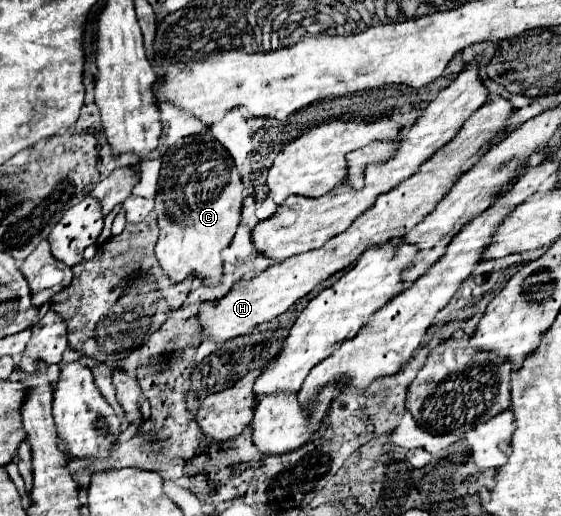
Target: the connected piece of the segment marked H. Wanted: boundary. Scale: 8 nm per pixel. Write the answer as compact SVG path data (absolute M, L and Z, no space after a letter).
M494 95L470 119L466 119L462 129L450 143L440 147L428 161L424 161L422 167L412 177L408 177L388 193L380 195L376 203L370 209L366 209L344 233L332 237L330 241L326 241L326 245L314 251L306 251L282 263L270 265L268 269L264 269L252 279L236 281L232 289L216 301L202 301L196 315L196 321L200 323L200 337L212 341L216 347L222 347L228 339L246 335L256 325L272 321L274 317L284 313L300 297L310 293L320 281L324 281L326 277L334 275L340 269L350 267L356 261L356 257L364 253L366 247L378 245L382 241L390 241L394 237L404 237L410 229L414 229L422 221L422 217L430 213L430 209L434 209L442 201L442 197L446 197L446 193L462 175L470 159L474 159L480 151L484 151L488 143L494 141L498 133L502 133L508 127L508 121L514 117L514 113L516 111L508 99L504 99L502 95Z

